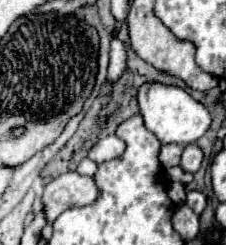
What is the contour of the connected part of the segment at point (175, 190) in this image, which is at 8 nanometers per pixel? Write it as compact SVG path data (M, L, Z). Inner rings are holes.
M171 182L168 188L168 196L174 204L181 204L186 199L186 189L180 182Z

